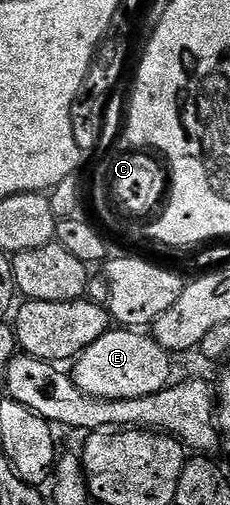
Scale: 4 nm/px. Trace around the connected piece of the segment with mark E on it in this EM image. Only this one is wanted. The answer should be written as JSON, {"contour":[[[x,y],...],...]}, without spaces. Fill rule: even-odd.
{"contour":[[[114,327],[100,335],[96,343],[87,347],[73,362],[72,376],[75,383],[88,395],[105,401],[116,399],[140,399],[167,388],[171,384],[171,354],[153,336],[130,327]],[[74,368],[74,369],[73,369]]]}

